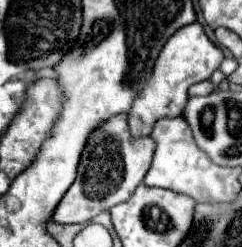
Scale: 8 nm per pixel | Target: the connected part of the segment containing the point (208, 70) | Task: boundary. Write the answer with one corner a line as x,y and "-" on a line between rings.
198,21
176,31
160,51
160,57
156,59
156,65
152,69
152,77
146,81
144,89
140,89
140,95
136,95
136,101
128,111
132,137
148,137
152,133
152,125
162,117
178,117
186,105
188,87
198,81
210,79
210,75
220,67
222,59
224,53
206,37

